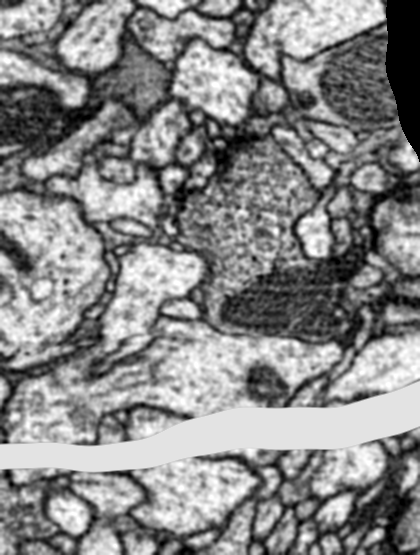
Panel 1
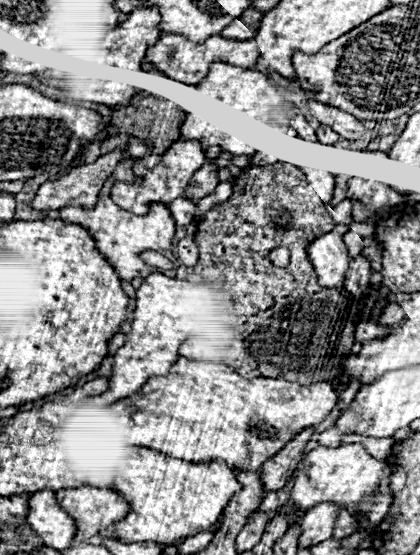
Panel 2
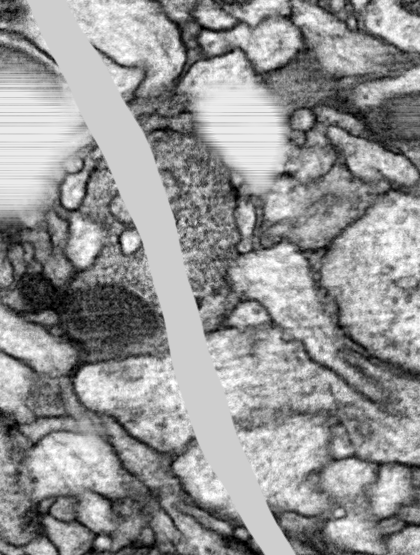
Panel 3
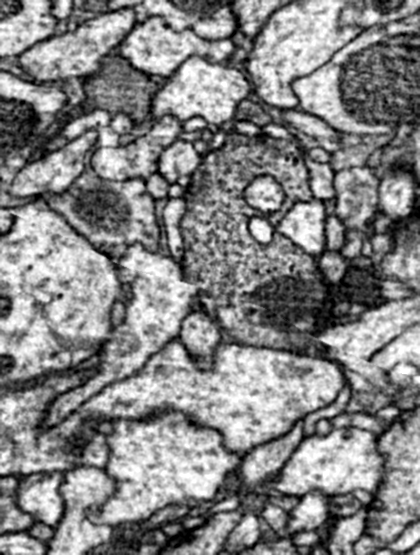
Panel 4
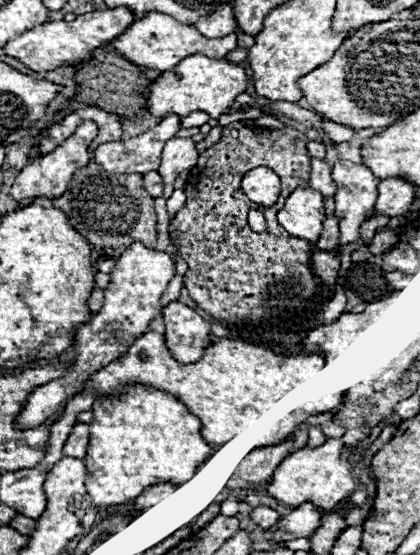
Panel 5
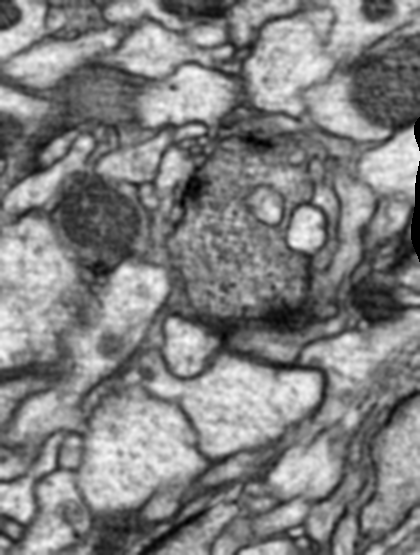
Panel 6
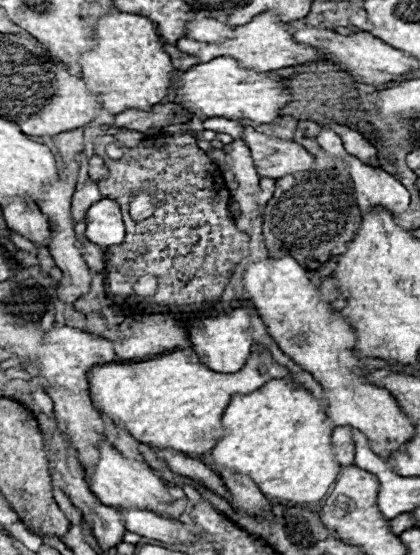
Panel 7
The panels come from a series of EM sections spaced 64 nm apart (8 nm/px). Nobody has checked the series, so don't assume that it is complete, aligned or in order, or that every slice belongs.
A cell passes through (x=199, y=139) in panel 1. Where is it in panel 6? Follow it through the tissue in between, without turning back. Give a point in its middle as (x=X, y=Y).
(x=177, y=166)

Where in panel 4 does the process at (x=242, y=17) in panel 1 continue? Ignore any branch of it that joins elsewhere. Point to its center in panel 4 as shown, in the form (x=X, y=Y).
(x=243, y=45)

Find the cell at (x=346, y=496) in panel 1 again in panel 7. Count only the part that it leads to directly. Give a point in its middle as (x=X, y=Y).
(x=143, y=523)

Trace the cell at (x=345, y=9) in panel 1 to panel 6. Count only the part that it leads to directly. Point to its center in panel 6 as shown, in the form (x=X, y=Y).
(x=290, y=57)

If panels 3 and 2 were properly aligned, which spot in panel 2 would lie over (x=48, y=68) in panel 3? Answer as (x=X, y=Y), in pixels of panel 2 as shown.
(x=350, y=42)

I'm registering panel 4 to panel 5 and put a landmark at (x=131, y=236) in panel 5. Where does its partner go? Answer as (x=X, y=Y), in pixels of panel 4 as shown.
(x=127, y=239)

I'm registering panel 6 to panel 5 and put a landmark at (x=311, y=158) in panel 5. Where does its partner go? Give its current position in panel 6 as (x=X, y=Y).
(x=313, y=174)

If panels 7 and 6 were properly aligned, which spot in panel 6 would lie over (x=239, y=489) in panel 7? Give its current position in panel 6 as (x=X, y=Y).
(x=172, y=494)

